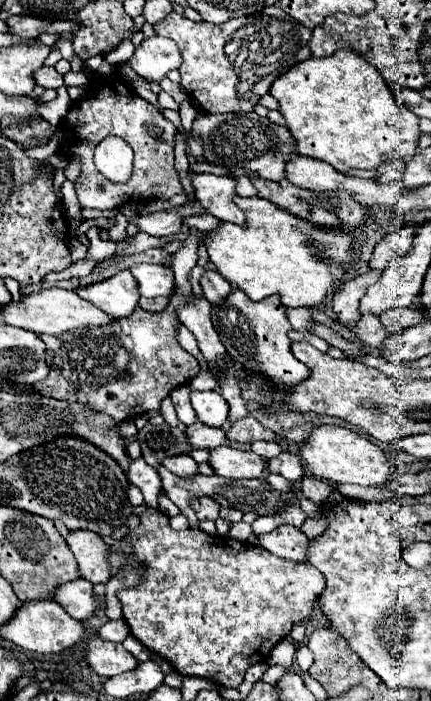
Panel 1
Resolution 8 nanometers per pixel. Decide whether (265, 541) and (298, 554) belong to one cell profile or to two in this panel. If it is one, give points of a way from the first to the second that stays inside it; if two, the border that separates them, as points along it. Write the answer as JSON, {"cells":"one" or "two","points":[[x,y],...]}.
{"cells":"one","points":[[291,554]]}

